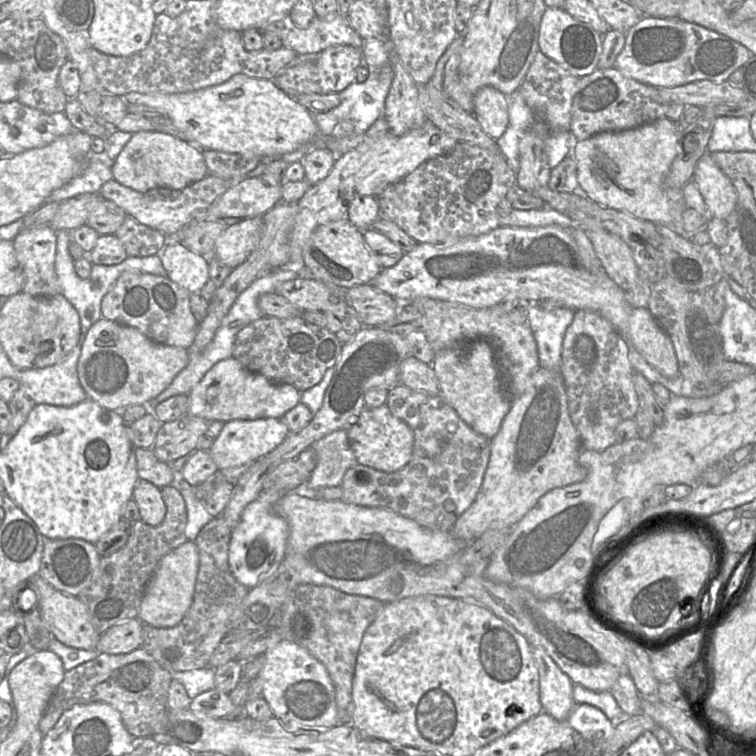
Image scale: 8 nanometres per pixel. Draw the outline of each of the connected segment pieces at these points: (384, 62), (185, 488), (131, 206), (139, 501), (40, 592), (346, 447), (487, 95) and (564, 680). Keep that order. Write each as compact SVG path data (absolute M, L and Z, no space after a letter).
M386 36L363 39L362 53L363 64L368 67L369 75L363 82L354 81L341 91L340 103L335 108L314 115L320 137L337 136L337 126L343 120L352 121L356 133L354 135L364 135L374 121L383 116L385 100L394 76Z
M181 472L179 475L173 474L171 486L183 496L187 510L187 524L185 535L187 541L194 541L200 530L213 518L205 509L205 501L196 497L196 488L188 484Z
M210 174L183 189L156 188L145 192L133 190L112 179L101 187L100 195L114 202L139 223L170 236L187 224L195 211L208 209L229 188L231 183L228 180Z
M138 478L134 485L132 499L138 506L139 519L142 522L150 526L158 526L162 523L166 506L161 496L161 489Z
M39 574L29 578L34 591L37 594L37 603L40 613L45 622L46 627L52 636L66 646L82 649L96 650L100 639L100 634L95 630L91 616L85 604L77 597L63 593L47 581Z
M345 429L324 436L310 448L316 452L318 461L305 482L305 493L313 494L322 487L341 486L346 471L358 464Z
M491 86L482 87L474 95L472 112L482 130L497 140L508 126L508 96Z
M531 646L531 653L539 673L539 698L543 709L542 712L547 713L556 720L566 719L575 706L572 697L574 684L542 647Z

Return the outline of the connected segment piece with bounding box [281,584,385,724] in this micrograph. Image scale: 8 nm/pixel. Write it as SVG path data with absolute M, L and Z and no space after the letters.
M300 584L281 608L284 640L302 646L326 667L335 687L340 724L351 723L353 678L360 645L366 629L384 605L380 600L346 594L331 586Z

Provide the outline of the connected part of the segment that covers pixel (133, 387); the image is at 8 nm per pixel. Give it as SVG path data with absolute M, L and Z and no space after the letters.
M101 318L85 336L77 374L87 397L114 411L153 400L171 384L188 360L186 348L158 344L136 328Z

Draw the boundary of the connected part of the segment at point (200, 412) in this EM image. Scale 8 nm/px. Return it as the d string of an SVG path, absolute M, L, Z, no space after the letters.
M232 356L213 365L187 394L188 412L209 422L282 418L300 402L301 391L291 384L275 383L252 372Z

